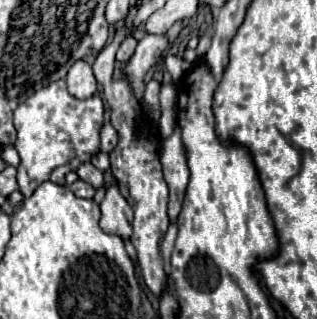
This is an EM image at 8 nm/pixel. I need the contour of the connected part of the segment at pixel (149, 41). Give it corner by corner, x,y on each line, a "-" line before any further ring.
143,36
139,40
133,56
129,58
129,62
125,62
123,74
125,74
129,86
139,102
143,102
145,74
163,56
167,46
169,46
169,40
165,36

